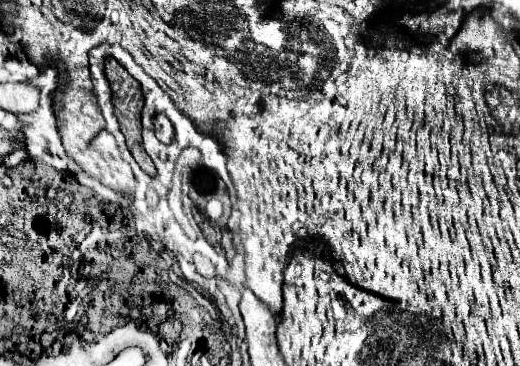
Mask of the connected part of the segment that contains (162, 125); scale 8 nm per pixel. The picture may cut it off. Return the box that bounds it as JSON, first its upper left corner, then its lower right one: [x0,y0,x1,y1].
[154,114,174,144]

